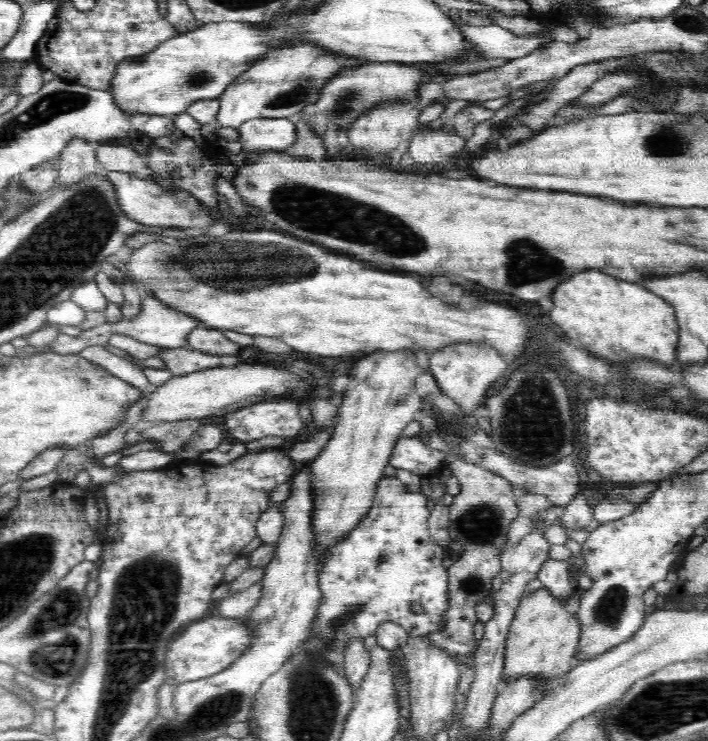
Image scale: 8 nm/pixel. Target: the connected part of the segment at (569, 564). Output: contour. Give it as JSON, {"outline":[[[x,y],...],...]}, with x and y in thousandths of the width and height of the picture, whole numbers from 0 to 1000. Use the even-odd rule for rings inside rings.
{"outline":[[[808,750],[805,756],[792,758],[775,753],[758,776],[766,792],[792,812],[802,812],[811,804],[812,791],[806,785],[806,772],[812,764],[809,754]]]}

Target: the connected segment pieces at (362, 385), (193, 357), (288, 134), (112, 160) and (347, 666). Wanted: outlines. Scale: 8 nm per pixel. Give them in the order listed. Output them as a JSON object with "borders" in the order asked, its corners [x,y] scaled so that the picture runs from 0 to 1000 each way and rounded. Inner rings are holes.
{"borders":[[[[534,472],[534,475],[525,475],[525,478],[520,478],[520,480],[514,480],[514,483],[508,483],[508,486],[506,486],[506,491],[500,494],[500,510],[503,510],[506,516],[500,516],[500,521],[497,521],[497,526],[492,526],[492,529],[486,529],[486,540],[483,540],[482,545],[479,547],[479,557],[476,559],[476,564],[473,568],[475,574],[470,578],[468,590],[465,591],[465,595],[456,602],[456,606],[448,613],[448,617],[444,618],[444,623],[441,623],[438,629],[435,629],[435,632],[438,632],[436,637],[441,637],[441,640],[444,640],[444,645],[446,645],[446,650],[444,650],[442,700],[439,702],[439,707],[442,707],[445,742],[449,744],[449,750],[453,758],[456,758],[456,764],[458,764],[458,754],[460,754],[465,750],[468,738],[477,737],[477,734],[483,733],[483,729],[489,729],[489,726],[494,722],[494,718],[497,718],[497,715],[500,715],[500,713],[506,710],[506,704],[510,704],[511,699],[514,699],[517,694],[520,694],[521,688],[525,686],[528,669],[531,669],[531,661],[534,659],[534,650],[537,650],[537,645],[542,642],[542,640],[540,638],[542,637],[542,632],[545,632],[545,629],[549,628],[551,618],[548,618],[548,615],[552,615],[554,607],[556,607],[556,602],[561,599],[559,594],[562,594],[565,588],[569,588],[571,578],[573,578],[573,575],[576,575],[576,572],[579,572],[582,567],[586,567],[588,564],[590,564],[593,560],[593,556],[596,555],[596,549],[593,549],[593,543],[590,543],[590,540],[593,540],[593,534],[590,534],[590,528],[588,528],[586,524],[588,524],[588,510],[590,510],[590,507],[593,507],[593,505],[599,502],[600,497],[593,497],[593,494],[588,491],[588,486],[585,486],[585,483],[588,483],[588,480],[585,480],[585,478],[579,475],[579,472],[562,472],[562,475],[542,475],[542,472]]],[[[266,468],[233,471],[225,479],[226,486],[236,491],[236,498],[246,507],[257,507],[270,502],[302,497],[302,494],[331,494],[340,482],[343,480],[297,479]]],[[[408,159],[347,161],[335,174],[347,202],[401,202],[419,186],[419,170]]],[[[138,194],[136,216],[143,231],[191,233],[206,224],[203,211],[181,197]]],[[[494,861],[493,866],[489,866],[483,906],[489,919],[497,924],[501,938],[523,901],[523,889],[524,881],[516,873],[514,861]]]]}

